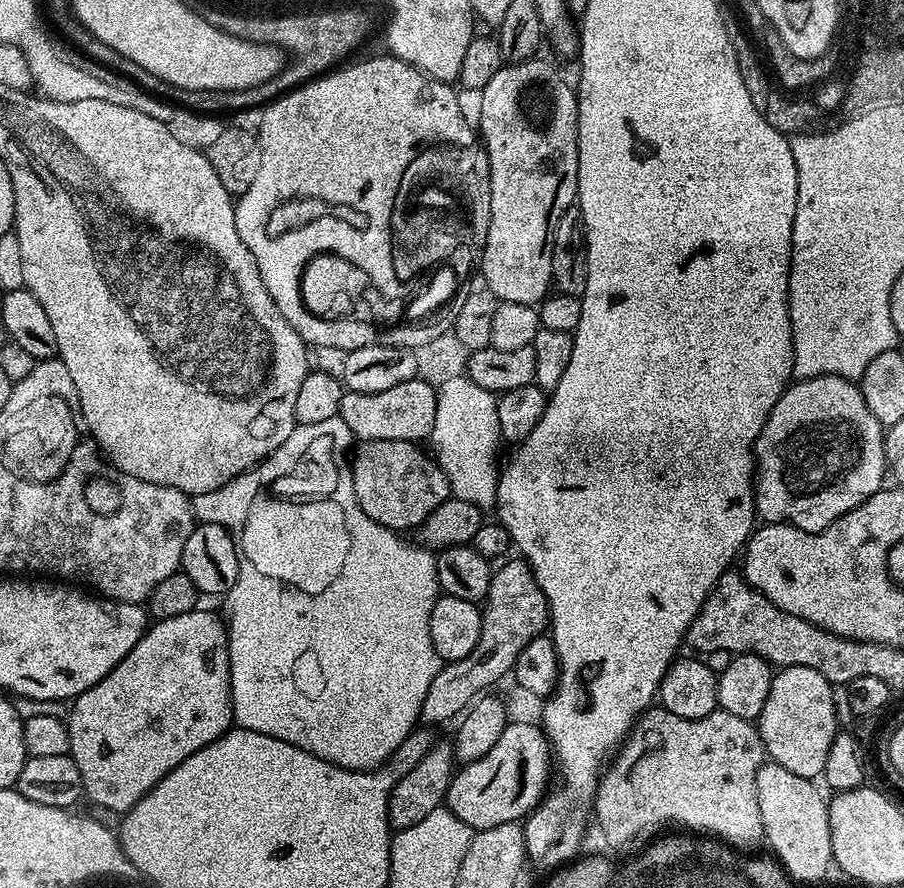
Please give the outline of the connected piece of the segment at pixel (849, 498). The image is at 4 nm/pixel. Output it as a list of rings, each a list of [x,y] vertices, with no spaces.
[[[840,376],[797,379],[778,398],[756,439],[757,517],[764,524],[792,524],[807,532],[826,530],[885,483],[885,435],[853,381]]]

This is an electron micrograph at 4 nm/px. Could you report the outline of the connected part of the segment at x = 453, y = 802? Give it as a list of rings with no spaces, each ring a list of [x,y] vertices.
[[[509,723],[506,730],[502,730],[502,738],[498,738],[498,742],[494,742],[490,754],[463,765],[453,775],[451,785],[445,796],[445,803],[451,813],[468,824],[473,830],[493,828],[503,824],[515,824],[523,821],[544,799],[550,788],[548,775],[553,775],[553,772],[552,746],[548,742],[548,737],[544,735],[543,727],[540,724]]]

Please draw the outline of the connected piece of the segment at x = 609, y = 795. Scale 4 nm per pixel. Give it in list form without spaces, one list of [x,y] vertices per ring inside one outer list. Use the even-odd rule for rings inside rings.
[[[653,706],[632,725],[627,740],[603,769],[600,784],[596,788],[595,827],[596,824],[600,827],[605,842],[614,851],[623,854],[640,852],[644,845],[652,843],[669,826],[692,834],[719,837],[740,850],[748,848],[764,840],[756,779],[758,770],[765,762],[764,743],[759,727],[753,721],[719,710],[711,712],[706,718],[687,720],[670,714],[664,708]]]

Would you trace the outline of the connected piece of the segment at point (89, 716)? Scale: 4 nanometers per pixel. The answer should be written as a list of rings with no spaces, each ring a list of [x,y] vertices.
[[[193,610],[186,614],[178,614],[178,618],[155,621],[145,631],[142,639],[136,643],[134,650],[130,650],[130,654],[126,654],[126,658],[122,658],[122,662],[118,662],[118,666],[114,666],[114,670],[110,670],[110,674],[106,674],[106,678],[102,678],[102,682],[90,686],[90,690],[86,690],[81,696],[75,697],[71,701],[72,713],[66,716],[68,733],[70,734],[70,755],[78,766],[80,777],[84,783],[83,795],[89,796],[98,807],[109,808],[112,811],[109,813],[129,812],[158,781],[166,778],[166,774],[170,774],[170,770],[174,770],[174,766],[186,762],[186,758],[190,758],[190,754],[202,750],[202,746],[214,742],[233,727],[232,687],[230,686],[230,670],[228,669],[228,630],[225,621],[219,615],[216,617],[212,612],[200,611]]]

